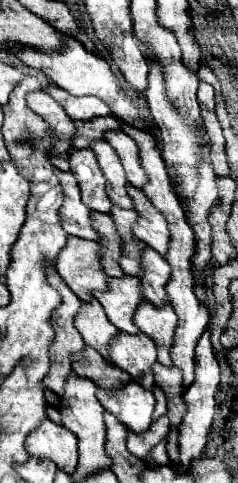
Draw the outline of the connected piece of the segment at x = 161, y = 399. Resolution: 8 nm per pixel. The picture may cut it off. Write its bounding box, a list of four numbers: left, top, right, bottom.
[152,387,166,419]

